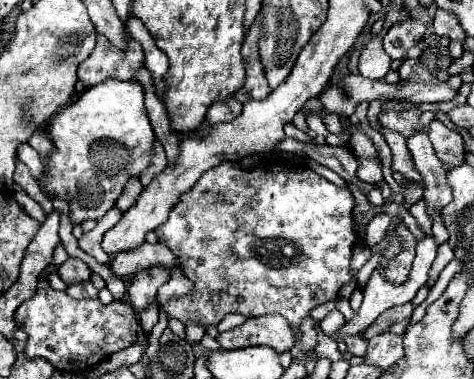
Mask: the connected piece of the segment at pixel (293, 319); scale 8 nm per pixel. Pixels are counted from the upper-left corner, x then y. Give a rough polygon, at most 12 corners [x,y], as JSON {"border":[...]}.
{"border":[[223,162],[155,234],[167,318],[281,314],[349,282],[351,190]]}

